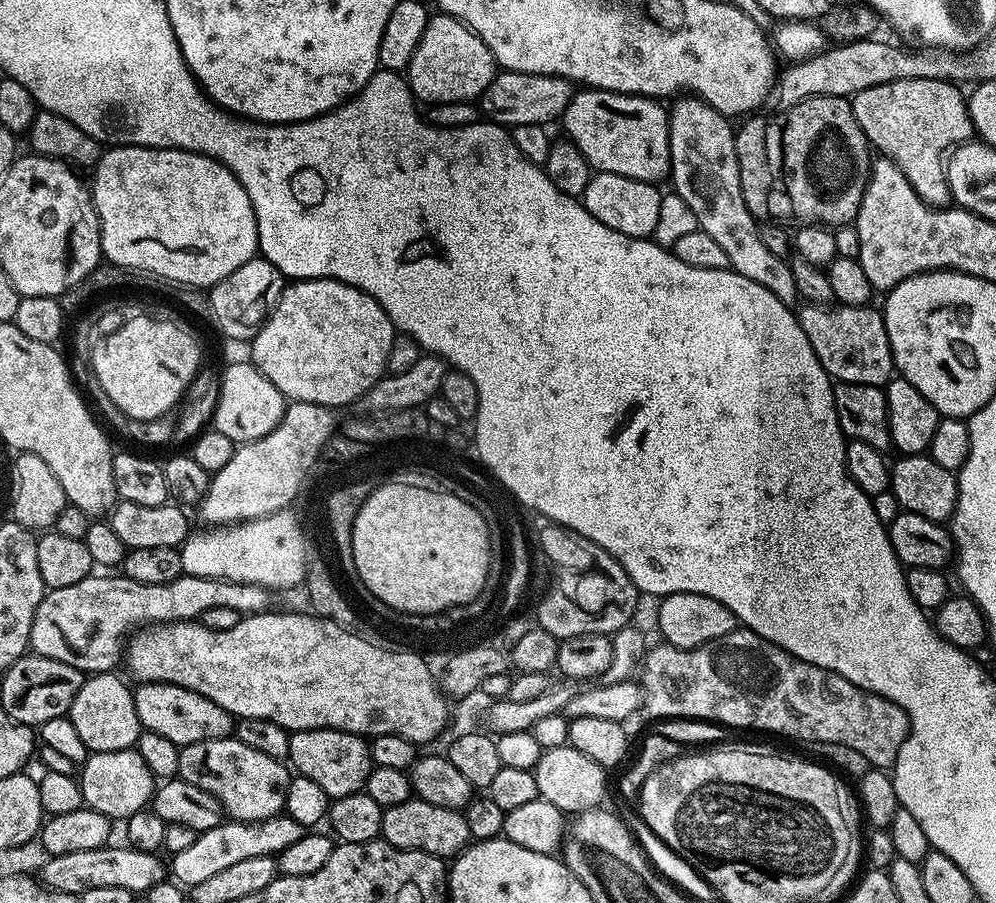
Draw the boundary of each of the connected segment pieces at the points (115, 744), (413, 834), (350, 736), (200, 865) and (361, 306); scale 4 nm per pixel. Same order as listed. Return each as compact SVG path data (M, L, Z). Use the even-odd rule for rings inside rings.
M112 672L89 675L78 690L67 717L74 722L89 753L126 750L137 743L142 731L133 689L128 689Z
M419 798L385 808L380 836L395 848L418 850L441 858L459 856L472 840L468 818L463 811L446 806L430 806L430 802Z
M311 728L290 735L290 754L287 759L299 775L314 778L330 798L349 796L367 785L368 776L374 767L370 744L355 732L339 732L336 728Z
M286 814L271 816L268 820L257 820L254 824L221 822L217 828L199 833L194 846L175 853L171 857L170 872L181 885L191 886L226 870L226 866L234 866L234 862L243 862L245 858L275 857L286 850L286 846L294 846L294 842L298 842L298 838L302 838L305 833L305 825Z
M296 280L281 291L267 320L261 324L250 341L251 363L289 401L322 404L339 409L339 404L367 397L375 384L385 375L392 341L398 333L393 328L386 310L370 294L340 280Z

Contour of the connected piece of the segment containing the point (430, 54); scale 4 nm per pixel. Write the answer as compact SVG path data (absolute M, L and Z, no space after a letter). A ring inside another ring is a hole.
M432 14L408 62L406 79L417 101L425 100L428 106L435 106L483 97L497 71L492 51L473 28L455 16Z

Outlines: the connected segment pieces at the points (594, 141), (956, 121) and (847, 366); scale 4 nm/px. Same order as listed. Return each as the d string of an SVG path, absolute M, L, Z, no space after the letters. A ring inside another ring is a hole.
M601 90L577 91L563 113L567 135L588 159L589 169L622 174L647 184L667 181L672 171L670 158L670 116L663 103L651 96L628 95Z
M947 79L890 81L888 84L870 86L851 97L858 126L862 126L868 143L881 157L895 162L913 190L929 206L944 206L952 200L952 192L948 188L946 153L973 139L974 121L968 110L965 93L960 93L950 83Z
M831 306L825 312L816 312L812 308L801 307L798 319L806 338L812 341L812 348L816 357L822 362L822 366L832 377L833 381L842 384L875 384L887 385L893 379L894 365L892 363L892 347L890 338L886 334L884 325L884 313L876 306Z

